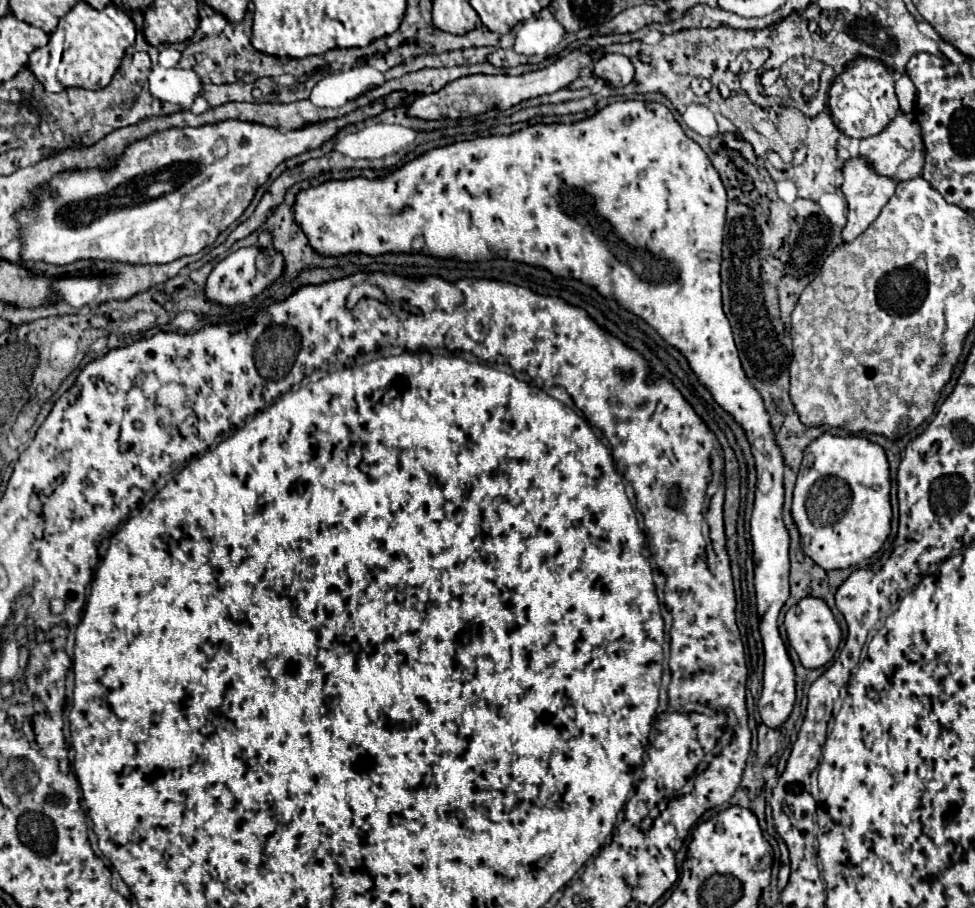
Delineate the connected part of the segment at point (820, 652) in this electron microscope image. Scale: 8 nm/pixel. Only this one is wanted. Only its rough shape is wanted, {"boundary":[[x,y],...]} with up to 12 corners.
{"boundary":[[822,598],[786,612],[790,646],[804,668],[834,658],[842,630]]}

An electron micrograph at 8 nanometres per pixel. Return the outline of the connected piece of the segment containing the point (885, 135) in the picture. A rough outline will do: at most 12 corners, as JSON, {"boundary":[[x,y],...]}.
{"boundary":[[912,114],[898,116],[860,154],[894,180],[922,174],[924,142]]}

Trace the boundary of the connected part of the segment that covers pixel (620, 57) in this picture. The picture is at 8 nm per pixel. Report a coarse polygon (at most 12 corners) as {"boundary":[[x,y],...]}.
{"boundary":[[604,54],[594,74],[616,88],[632,82],[634,66],[624,54]]}

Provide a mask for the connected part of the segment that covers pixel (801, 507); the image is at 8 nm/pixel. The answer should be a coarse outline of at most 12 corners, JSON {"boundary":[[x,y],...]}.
{"boundary":[[824,432],[804,450],[792,518],[820,568],[890,534],[884,448]]}

